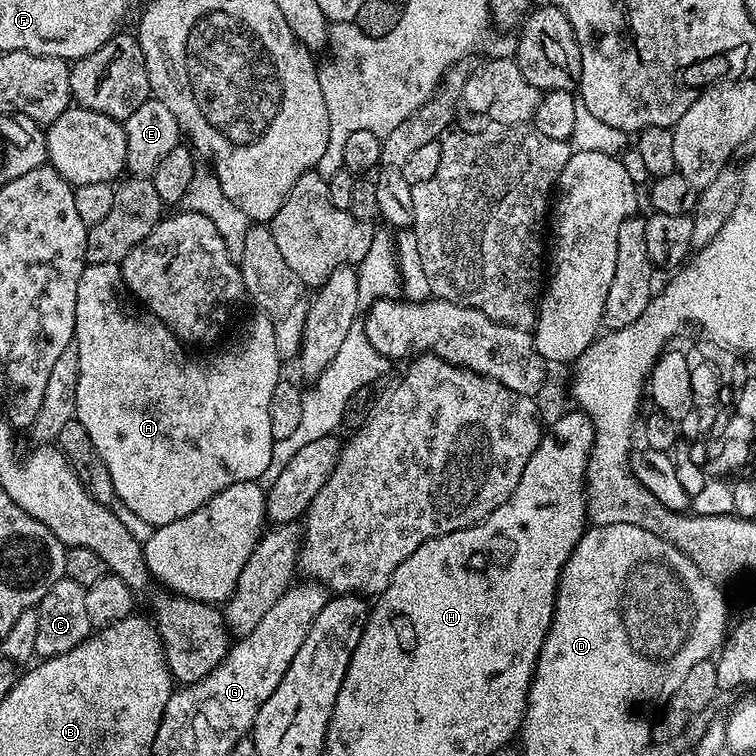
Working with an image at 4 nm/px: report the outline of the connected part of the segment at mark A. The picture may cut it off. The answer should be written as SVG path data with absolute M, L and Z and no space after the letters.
M88 264L80 275L78 282L78 302L76 303L76 334L74 346L78 350L78 390L76 391L75 419L86 426L86 434L90 434L90 442L94 442L94 450L106 462L106 470L110 470L110 478L114 482L116 499L138 514L146 522L159 526L169 524L178 518L186 518L194 510L198 510L210 498L220 495L222 488L234 486L247 480L259 481L260 475L270 466L273 438L270 434L270 394L274 394L274 386L282 379L282 361L278 354L278 346L274 346L274 326L266 313L257 311L256 317L248 324L244 337L237 344L216 352L213 356L204 356L199 360L187 352L185 341L179 340L162 321L147 310L135 312L133 301L124 287L124 273L118 264Z

